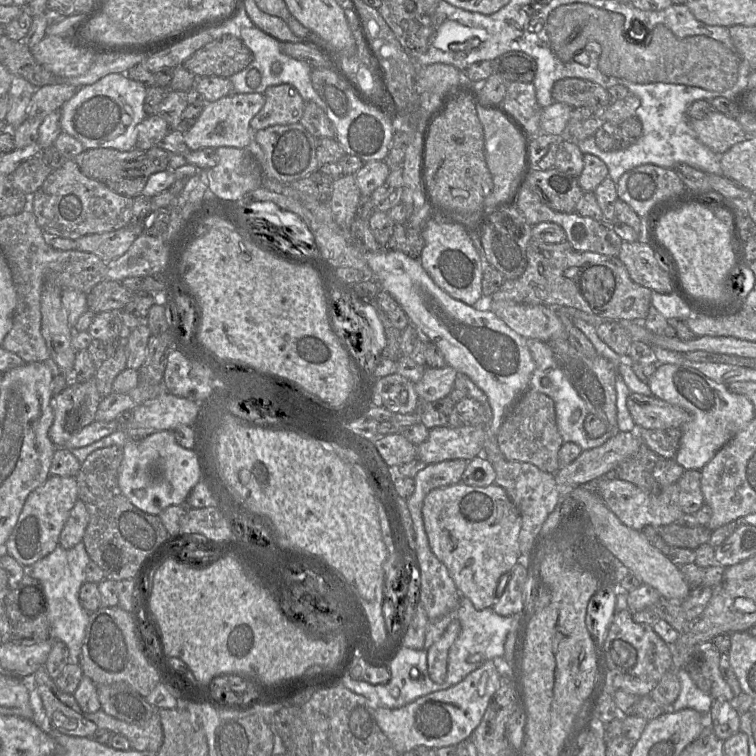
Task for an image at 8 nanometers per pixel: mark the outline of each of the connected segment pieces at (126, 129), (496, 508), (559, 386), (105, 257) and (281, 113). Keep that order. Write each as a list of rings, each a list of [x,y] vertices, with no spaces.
[[[112,73],[92,85],[81,87],[77,93],[61,107],[62,131],[73,136],[82,143],[85,149],[112,148],[127,152],[136,148],[137,125],[146,117],[144,100],[147,86],[130,79],[123,73]]]
[[[459,482],[457,484],[435,488],[432,491],[430,491],[424,498],[422,515],[424,520],[424,529],[429,540],[430,548],[432,552],[435,554],[435,556],[448,569],[448,572],[451,578],[453,579],[461,596],[470,599],[475,609],[477,610],[483,610],[492,607],[493,604],[495,603],[496,589],[500,585],[501,581],[503,581],[502,576],[504,574],[508,574],[513,568],[513,566],[520,560],[520,548],[518,536],[521,529],[521,516],[518,509],[515,507],[515,505],[508,497],[506,491],[501,486],[495,483],[486,487],[477,487],[468,486]]]
[[[526,339],[527,346],[535,362],[535,369],[530,379],[530,387],[549,396],[555,406],[555,417],[558,431],[564,442],[573,442],[580,446],[582,451],[596,448],[604,444],[615,435],[614,431],[607,431],[599,438],[589,438],[584,429],[584,420],[588,409],[569,379],[558,366],[548,343],[537,339]]]
[[[126,225],[120,229],[100,234],[90,234],[75,241],[76,249],[93,253],[105,264],[121,257],[143,233],[141,225]]]
[[[290,84],[269,86],[263,95],[264,106],[250,121],[253,131],[300,121],[304,111],[304,100],[294,86]]]

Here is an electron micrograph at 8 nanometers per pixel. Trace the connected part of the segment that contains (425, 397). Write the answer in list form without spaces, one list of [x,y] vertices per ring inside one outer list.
[[[451,366],[443,368],[426,367],[422,378],[415,383],[420,401],[436,402],[449,395],[458,372]]]

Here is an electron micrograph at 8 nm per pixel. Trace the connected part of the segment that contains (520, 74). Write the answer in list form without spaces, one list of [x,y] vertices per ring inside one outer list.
[[[508,51],[491,61],[492,74],[500,75],[509,82],[533,82],[536,62],[522,51]]]

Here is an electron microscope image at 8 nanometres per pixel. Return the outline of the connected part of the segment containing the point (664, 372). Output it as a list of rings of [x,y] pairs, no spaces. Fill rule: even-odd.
[[[659,365],[648,386],[653,396],[685,409],[691,414],[691,420],[681,426],[682,436],[675,456],[675,460],[685,471],[701,471],[720,449],[755,418],[753,405],[746,396],[730,392],[727,385],[715,382],[699,370],[686,365]]]

